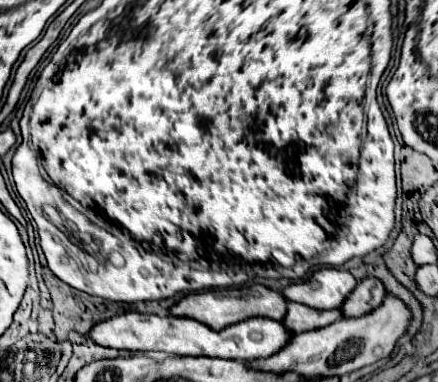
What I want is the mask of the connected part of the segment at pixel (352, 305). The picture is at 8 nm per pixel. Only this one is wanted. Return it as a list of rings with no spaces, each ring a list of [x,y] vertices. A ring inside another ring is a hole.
[[[366,276],[356,284],[356,288],[346,298],[346,302],[342,304],[342,312],[344,316],[362,316],[378,308],[384,296],[386,296],[384,284],[374,276]]]

